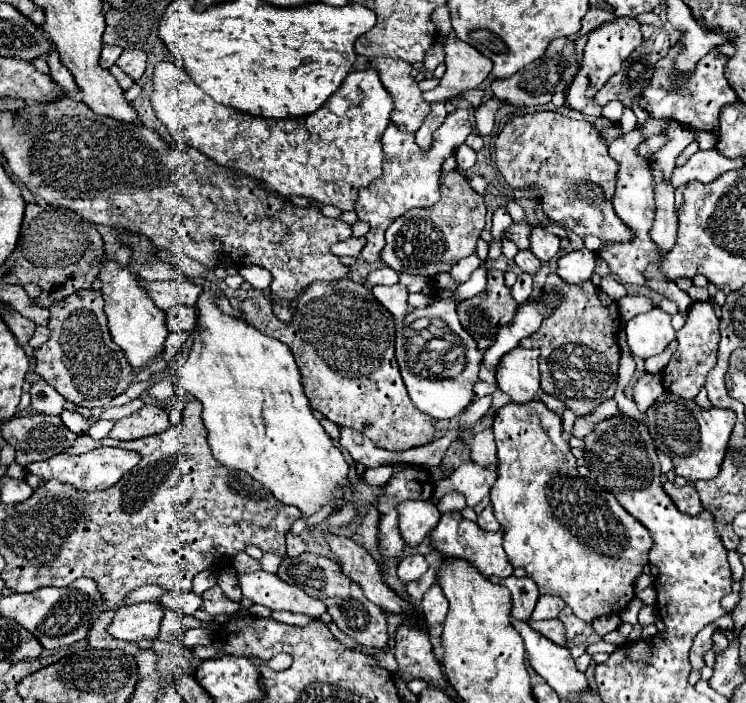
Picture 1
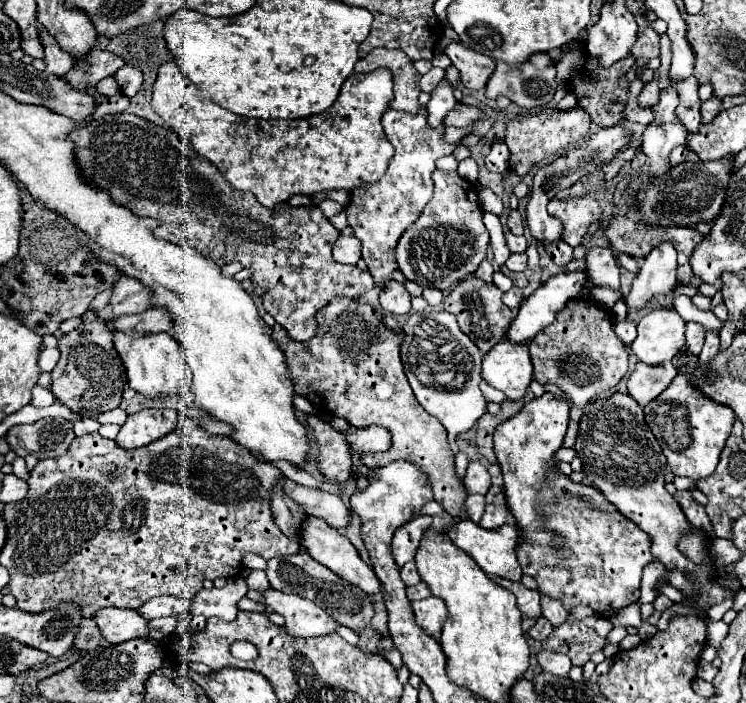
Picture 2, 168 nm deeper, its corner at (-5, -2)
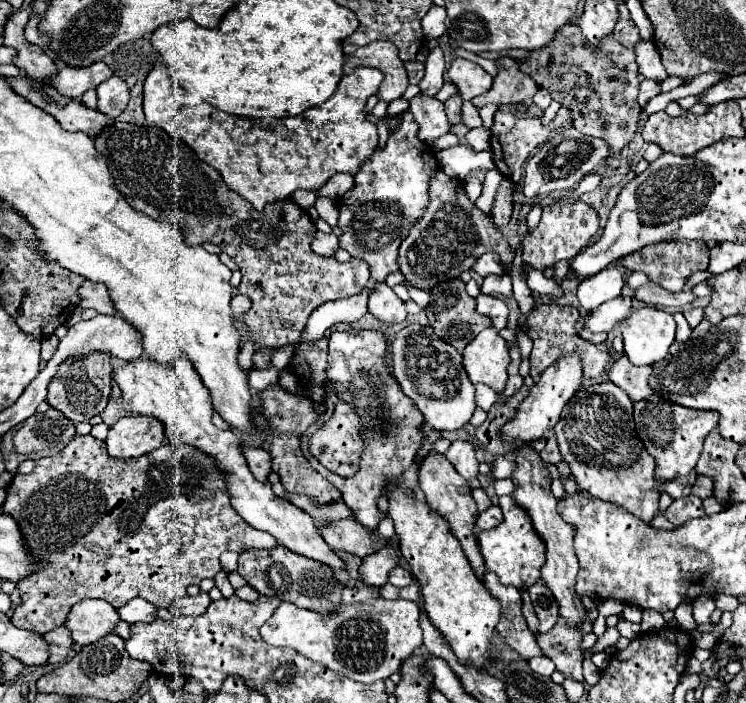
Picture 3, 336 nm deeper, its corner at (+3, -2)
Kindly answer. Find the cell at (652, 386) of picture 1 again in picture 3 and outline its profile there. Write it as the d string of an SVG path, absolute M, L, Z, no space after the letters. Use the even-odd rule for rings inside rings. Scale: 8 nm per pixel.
M623 355L609 367L607 375L617 387L621 387L631 397L631 401L643 401L653 393L653 389L649 385L649 377L653 375L651 365L637 367Z

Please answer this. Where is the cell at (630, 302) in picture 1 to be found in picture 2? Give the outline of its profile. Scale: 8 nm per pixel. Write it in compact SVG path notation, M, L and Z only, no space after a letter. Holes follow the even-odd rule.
M621 321L621 323L615 325L615 333L617 333L617 335L623 339L623 343L627 345L627 343L631 343L631 341L635 339L637 329L635 329L635 323L631 323L631 321Z

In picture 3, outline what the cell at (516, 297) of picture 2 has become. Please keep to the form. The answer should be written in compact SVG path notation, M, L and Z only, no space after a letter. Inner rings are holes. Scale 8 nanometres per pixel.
M479 295L477 297L477 311L481 311L483 315L489 315L493 319L493 327L495 329L503 329L507 325L507 315L509 315L509 309L507 309L507 303L499 297L493 297L493 295Z

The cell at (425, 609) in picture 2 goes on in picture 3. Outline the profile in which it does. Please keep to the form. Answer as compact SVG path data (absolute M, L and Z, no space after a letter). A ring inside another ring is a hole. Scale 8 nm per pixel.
M383 599L371 603L343 605L337 615L317 615L289 601L281 601L271 619L261 627L261 637L275 647L293 647L301 655L353 679L373 683L399 671L399 663L423 645L419 625L421 607L415 601Z

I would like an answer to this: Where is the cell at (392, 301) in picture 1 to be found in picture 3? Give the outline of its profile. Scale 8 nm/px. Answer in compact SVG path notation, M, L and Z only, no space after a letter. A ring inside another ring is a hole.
M383 281L377 283L369 295L369 313L383 323L401 323L407 317L403 301Z

